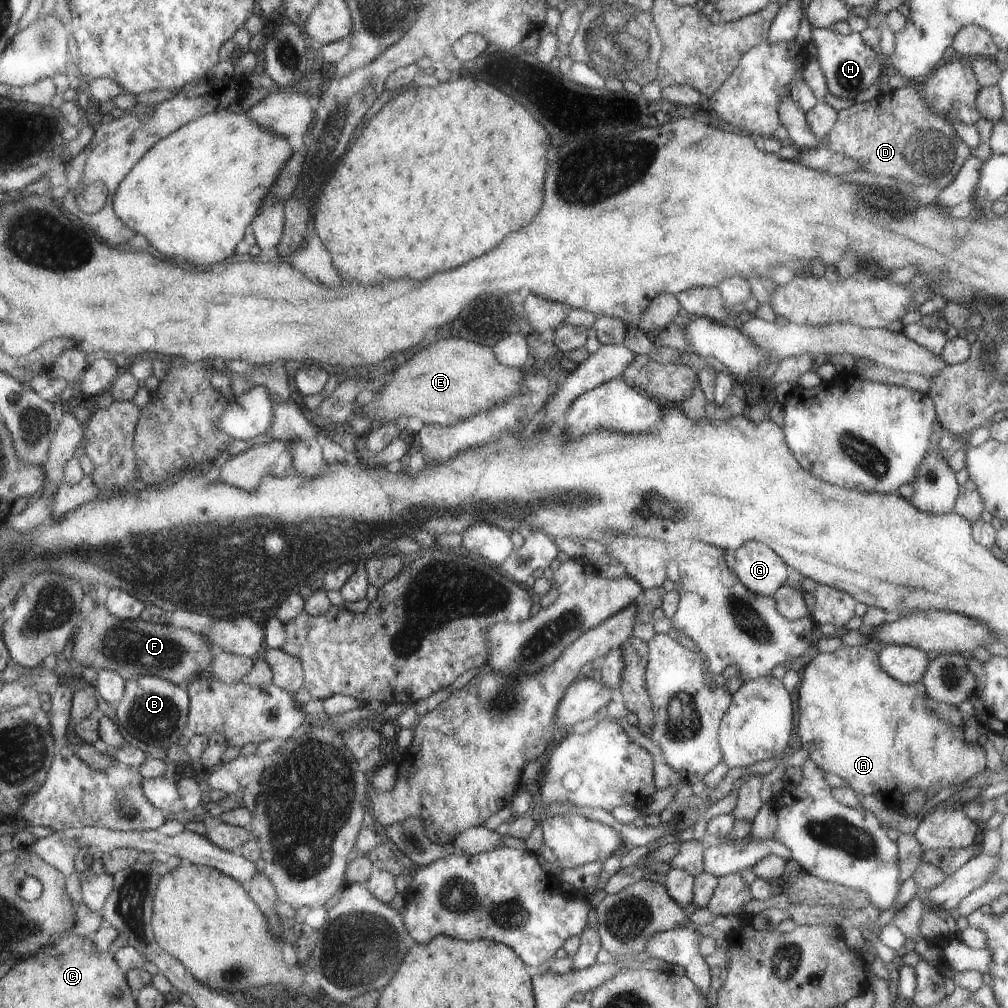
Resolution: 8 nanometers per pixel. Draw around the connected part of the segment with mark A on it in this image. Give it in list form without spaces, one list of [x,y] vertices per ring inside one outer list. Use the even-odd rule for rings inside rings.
[[[842,646],[811,657],[800,672],[797,726],[793,730],[817,768],[835,774],[857,794],[875,796],[895,809],[900,807],[902,796],[913,790],[925,797],[933,790],[937,800],[951,792],[951,786],[966,784],[986,768],[982,744],[965,742],[963,728],[951,728],[929,710],[921,682],[901,684],[887,676],[877,664],[877,651],[873,646]]]

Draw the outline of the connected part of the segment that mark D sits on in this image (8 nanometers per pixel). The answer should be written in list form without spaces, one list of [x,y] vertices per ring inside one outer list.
[[[910,83],[901,89],[893,89],[885,94],[879,92],[870,100],[853,102],[851,106],[838,110],[835,124],[829,129],[826,137],[826,148],[829,151],[851,158],[863,172],[895,178],[907,184],[937,184],[941,189],[955,178],[959,168],[970,157],[970,148],[956,135],[952,124],[927,110],[917,89]]]

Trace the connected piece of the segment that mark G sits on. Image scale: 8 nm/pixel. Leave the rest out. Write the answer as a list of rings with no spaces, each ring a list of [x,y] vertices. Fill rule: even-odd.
[[[747,542],[737,548],[731,569],[748,591],[764,597],[770,597],[787,577],[783,561],[759,542]]]

